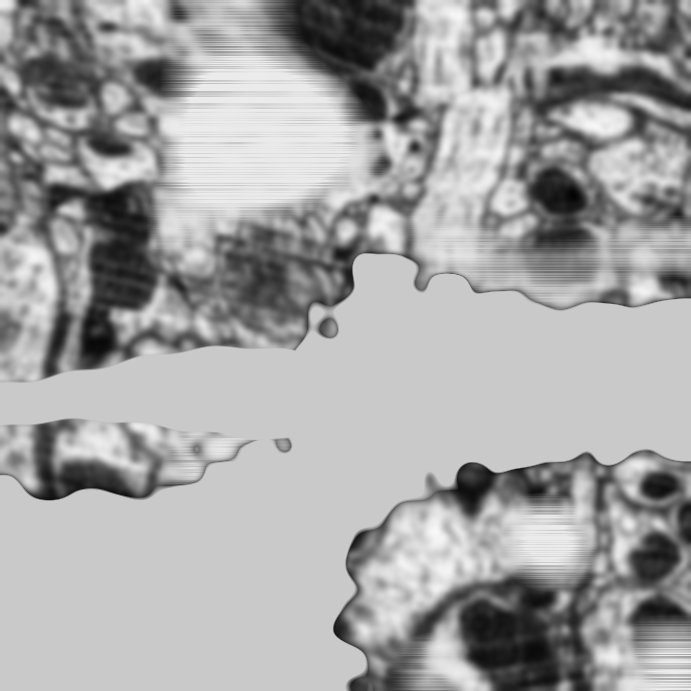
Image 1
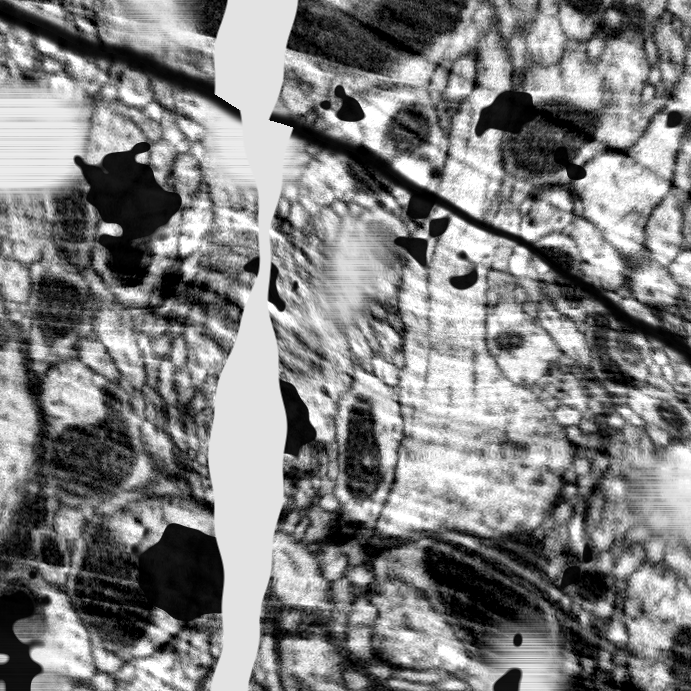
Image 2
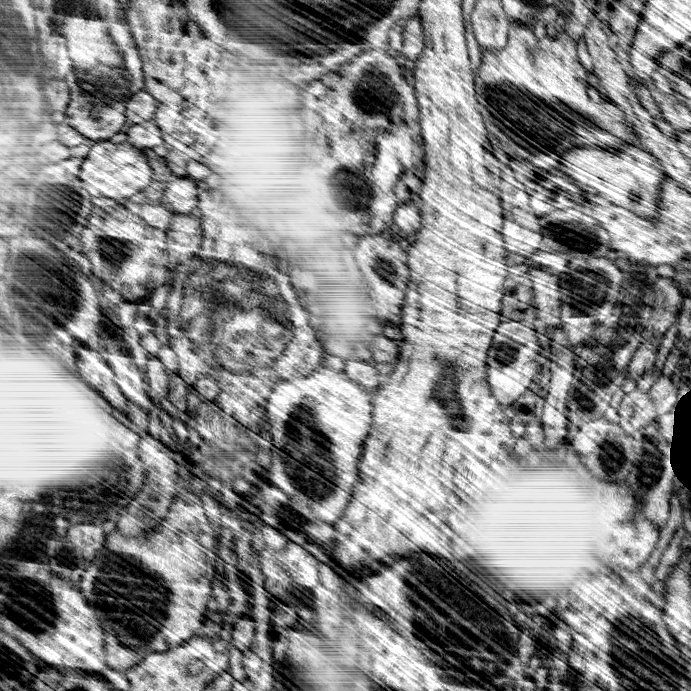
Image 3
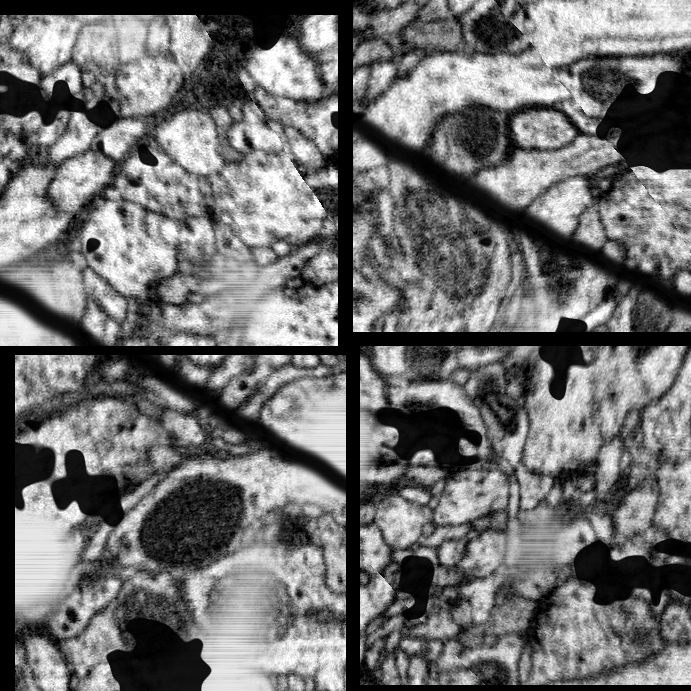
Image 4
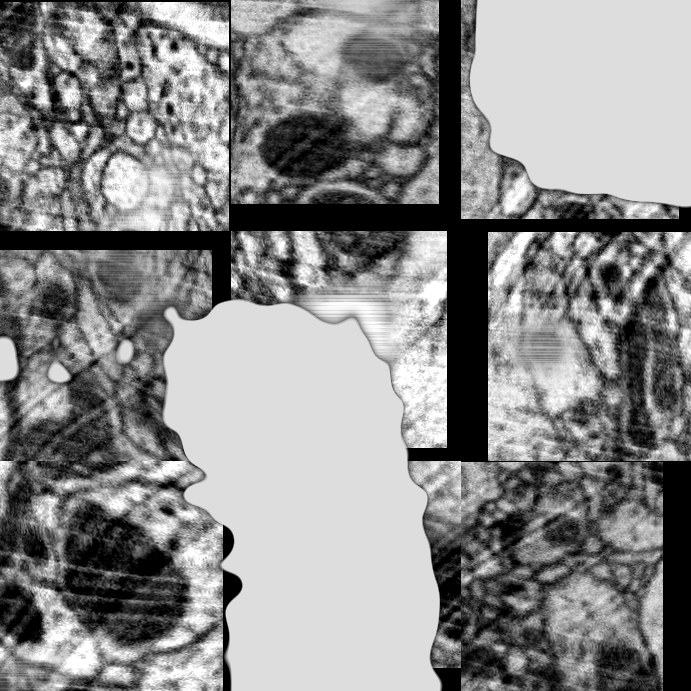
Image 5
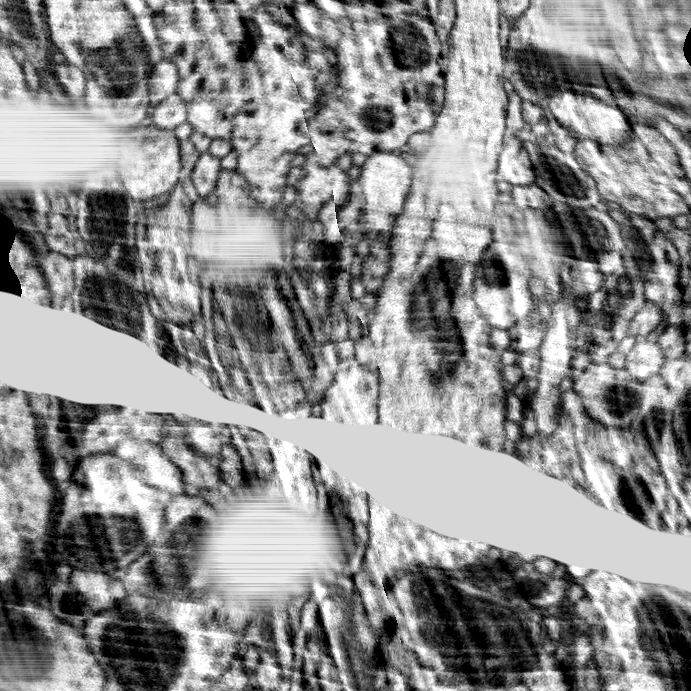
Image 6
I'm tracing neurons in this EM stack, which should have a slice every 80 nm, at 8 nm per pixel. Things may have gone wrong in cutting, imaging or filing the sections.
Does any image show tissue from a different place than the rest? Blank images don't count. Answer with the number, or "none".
4

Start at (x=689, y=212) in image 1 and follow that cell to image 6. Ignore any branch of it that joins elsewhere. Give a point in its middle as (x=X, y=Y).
(x=690, y=155)

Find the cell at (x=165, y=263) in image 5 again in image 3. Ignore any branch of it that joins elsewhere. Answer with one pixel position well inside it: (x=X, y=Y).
(x=182, y=189)

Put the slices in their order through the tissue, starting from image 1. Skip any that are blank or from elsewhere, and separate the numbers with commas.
1, 6, 3, 2, 5

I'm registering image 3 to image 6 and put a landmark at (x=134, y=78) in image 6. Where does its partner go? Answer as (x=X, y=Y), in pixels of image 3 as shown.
(x=113, y=100)

